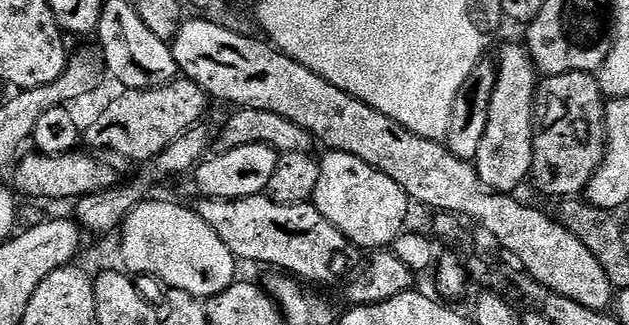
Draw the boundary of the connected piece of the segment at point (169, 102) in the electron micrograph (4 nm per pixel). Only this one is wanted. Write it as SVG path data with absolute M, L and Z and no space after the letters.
M183 77L145 91L127 90L118 101L107 107L106 113L90 129L83 131L82 139L93 147L89 147L93 152L112 150L135 165L143 165L158 157L162 149L178 141L184 131L197 126L208 111L208 103L208 94L194 81Z

